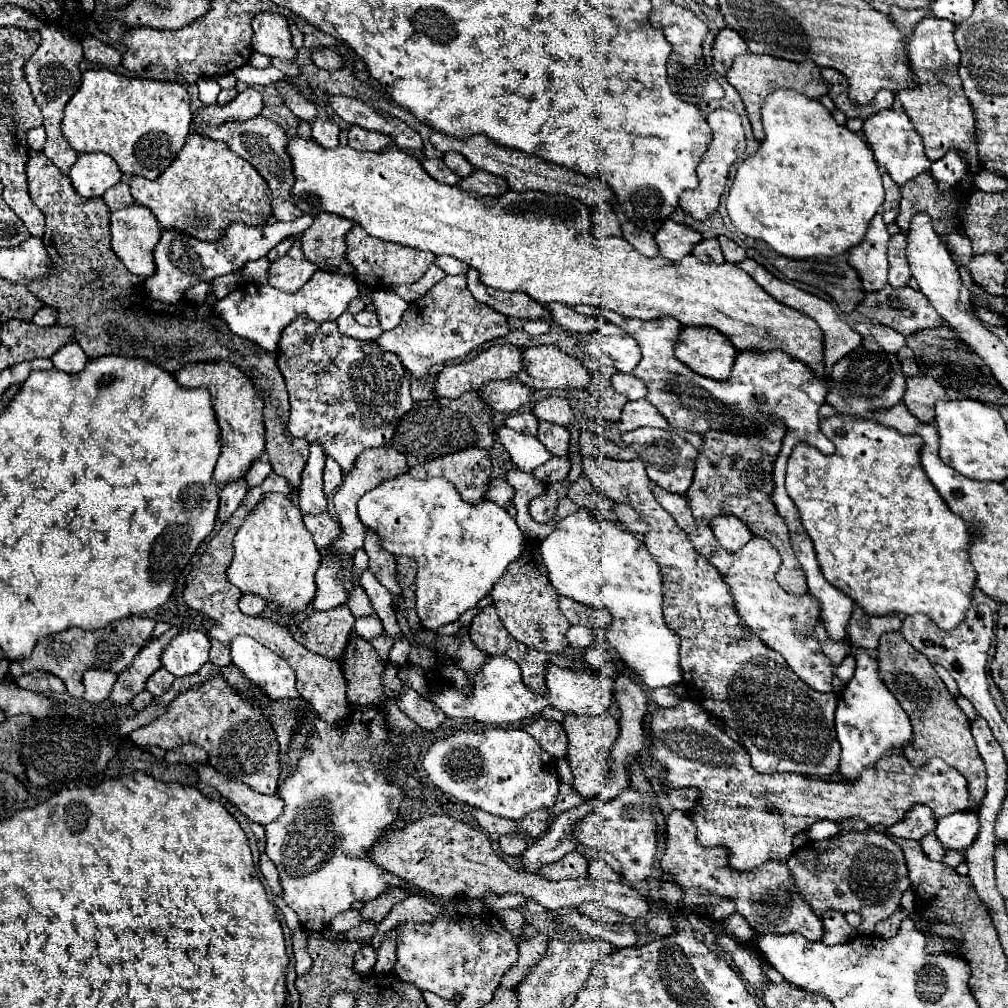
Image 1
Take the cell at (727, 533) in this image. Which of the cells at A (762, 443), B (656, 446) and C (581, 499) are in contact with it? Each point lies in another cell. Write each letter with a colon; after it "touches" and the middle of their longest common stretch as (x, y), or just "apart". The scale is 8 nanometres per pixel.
A: touches (738, 519)
B: apart
C: apart

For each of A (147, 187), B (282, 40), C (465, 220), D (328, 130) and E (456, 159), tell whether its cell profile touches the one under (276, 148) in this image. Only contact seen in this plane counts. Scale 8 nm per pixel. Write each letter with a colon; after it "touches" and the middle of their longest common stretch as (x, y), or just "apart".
A: touches (244, 159)
B: apart
C: touches (294, 177)
D: apart
E: apart

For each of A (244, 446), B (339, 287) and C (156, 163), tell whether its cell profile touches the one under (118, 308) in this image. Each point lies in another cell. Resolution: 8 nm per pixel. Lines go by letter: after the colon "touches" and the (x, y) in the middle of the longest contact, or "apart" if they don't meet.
A: touches (248, 377)
B: touches (242, 336)
C: apart

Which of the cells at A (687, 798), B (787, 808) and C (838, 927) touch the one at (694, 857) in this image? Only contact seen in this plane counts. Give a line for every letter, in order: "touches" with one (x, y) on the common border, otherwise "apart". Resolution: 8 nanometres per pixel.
A: touches (680, 809)
B: touches (727, 850)
C: touches (823, 928)

